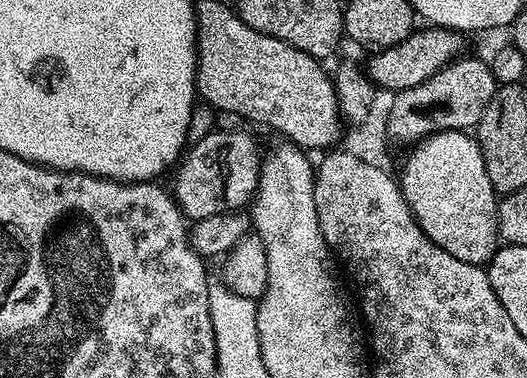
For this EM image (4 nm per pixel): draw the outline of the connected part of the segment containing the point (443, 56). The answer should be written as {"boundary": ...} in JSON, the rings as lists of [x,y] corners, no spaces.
{"boundary":[[[423,25],[411,32],[405,41],[393,45],[384,51],[376,51],[366,60],[365,70],[376,88],[387,90],[387,93],[411,89],[413,85],[421,85],[421,81],[429,81],[433,73],[437,73],[445,65],[464,54],[464,32],[454,31],[448,27]]]}

